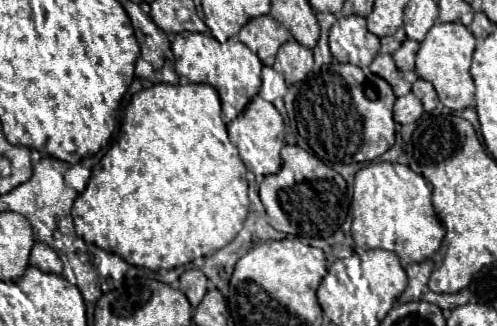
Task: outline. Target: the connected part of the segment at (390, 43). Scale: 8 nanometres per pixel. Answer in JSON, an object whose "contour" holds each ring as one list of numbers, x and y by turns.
{"contour":[[400,28,393,36,384,36,382,38,382,48,380,52,386,52,386,54,392,54,398,50,398,46,407,39,406,33,403,28]]}

